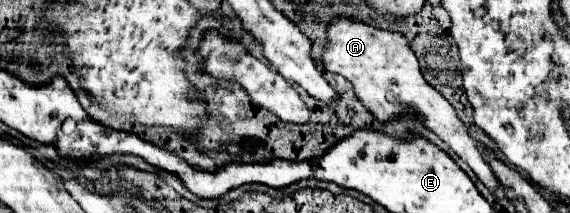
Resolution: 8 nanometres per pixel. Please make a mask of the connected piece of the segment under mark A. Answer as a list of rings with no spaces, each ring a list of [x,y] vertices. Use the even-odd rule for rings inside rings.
[[[348,16],[332,18],[332,22],[326,26],[326,46],[322,50],[322,62],[328,72],[336,72],[344,76],[354,86],[354,92],[360,98],[360,102],[378,120],[386,122],[402,114],[404,110],[416,112],[422,118],[422,122],[434,134],[438,134],[490,190],[496,190],[498,180],[484,162],[476,142],[472,140],[460,118],[456,116],[454,106],[424,80],[418,58],[410,50],[404,34],[370,26],[358,18],[348,18]]]

